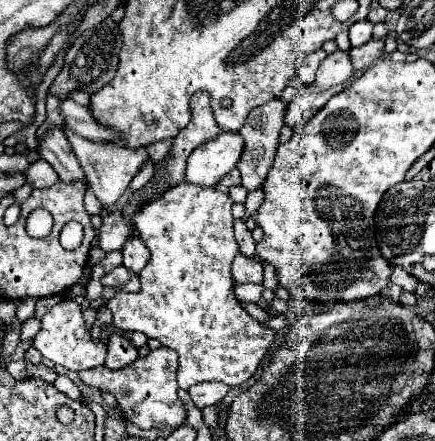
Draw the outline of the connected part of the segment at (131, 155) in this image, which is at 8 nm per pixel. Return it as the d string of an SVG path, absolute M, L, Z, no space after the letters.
M63 128L63 130L65 130L65 134L67 134L67 138L69 138L69 142L71 142L73 150L75 150L75 156L79 158L81 168L85 170L89 188L95 192L95 196L97 196L97 200L101 202L103 208L113 206L113 204L121 198L121 194L127 190L127 186L129 186L129 182L133 180L133 176L135 176L147 162L151 162L149 156L147 156L147 148L137 148L137 150L125 148L125 150L123 150L123 148L119 148L119 146L115 146L115 144L109 144L109 146L107 146L107 142L99 142L99 144L97 144L97 142L91 142L91 140L87 140L87 138L81 138L81 136L73 134L73 132L67 130L67 128Z

